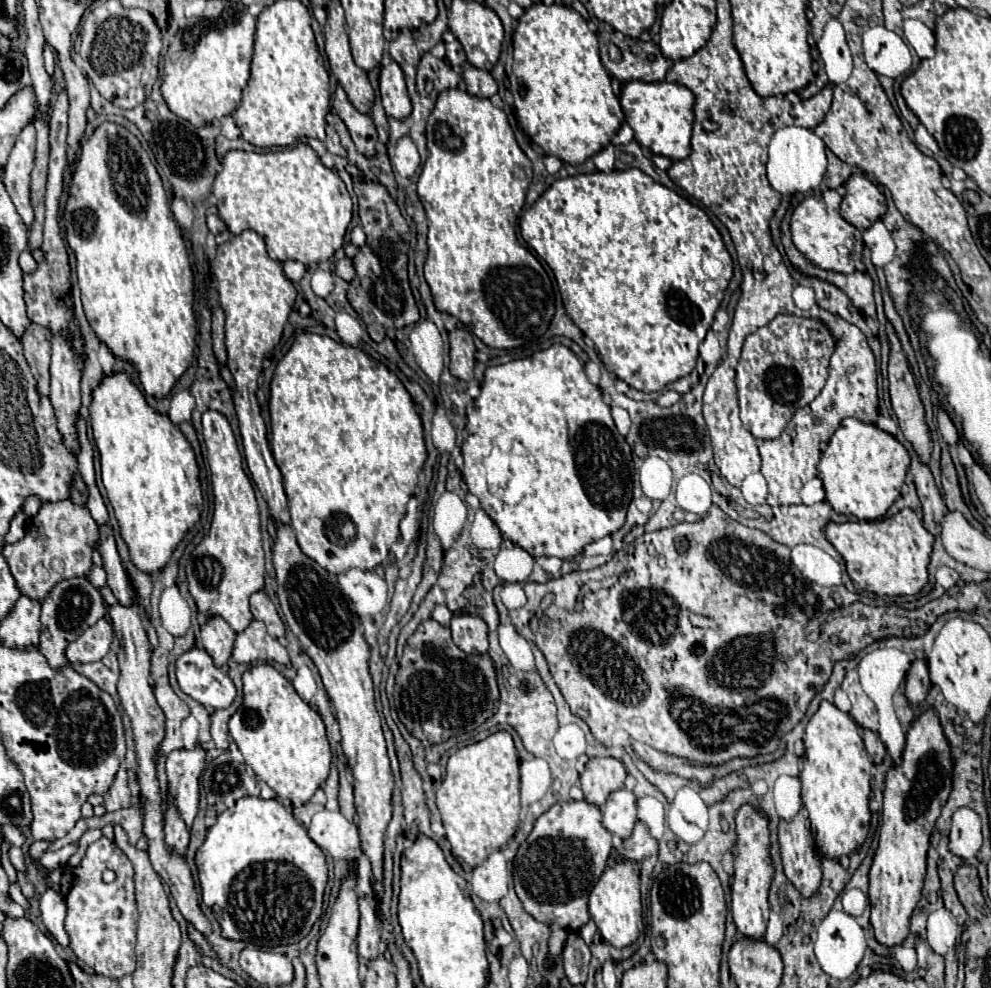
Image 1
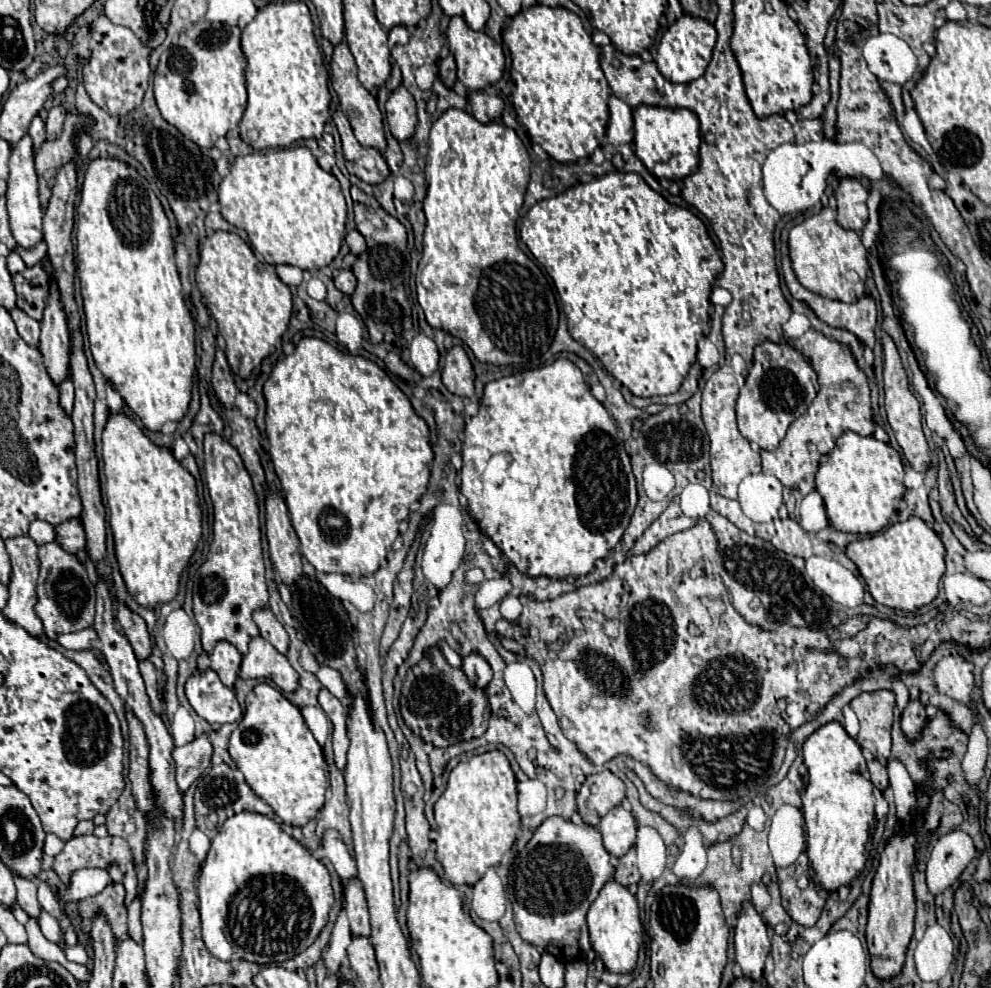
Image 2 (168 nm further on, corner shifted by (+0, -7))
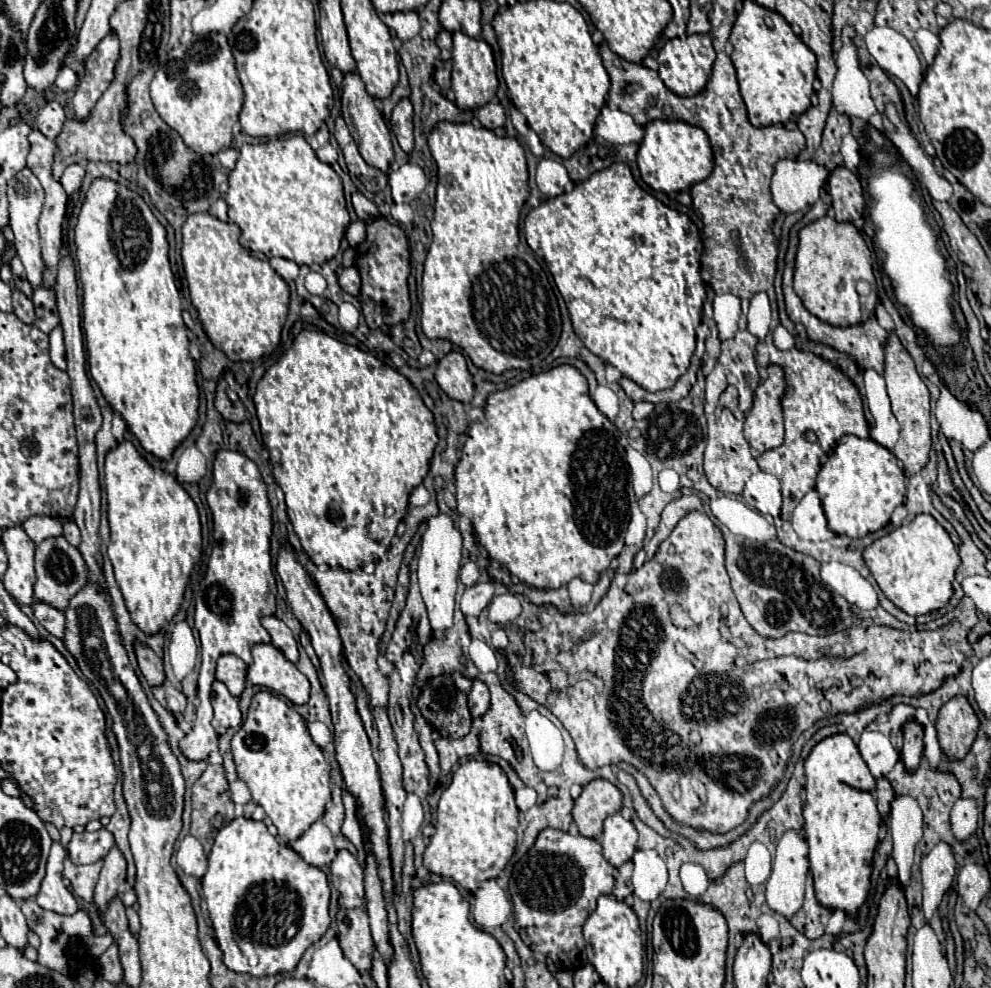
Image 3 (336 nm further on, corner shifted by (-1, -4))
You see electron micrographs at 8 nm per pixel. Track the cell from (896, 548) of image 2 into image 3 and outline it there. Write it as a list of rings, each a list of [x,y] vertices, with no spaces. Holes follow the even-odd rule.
[[[919,514],[913,522],[875,540],[863,552],[863,558],[885,596],[909,616],[929,614],[943,608],[953,596],[951,582],[961,564],[949,532],[931,514]]]

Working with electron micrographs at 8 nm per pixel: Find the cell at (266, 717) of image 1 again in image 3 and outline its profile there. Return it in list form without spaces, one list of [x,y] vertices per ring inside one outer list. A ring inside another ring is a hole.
[[[259,692],[253,696],[249,714],[241,726],[241,730],[231,740],[231,750],[237,766],[237,774],[247,782],[253,800],[265,810],[267,818],[271,818],[277,828],[277,836],[291,844],[295,838],[303,836],[309,826],[323,816],[327,800],[331,800],[331,784],[329,784],[329,764],[319,746],[311,740],[311,734],[303,722],[303,718],[293,712],[279,696],[271,692]]]

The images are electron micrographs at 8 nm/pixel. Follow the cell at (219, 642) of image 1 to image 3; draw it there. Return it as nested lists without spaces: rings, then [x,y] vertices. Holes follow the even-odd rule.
[[[225,654],[219,658],[217,662],[217,680],[221,680],[227,690],[231,692],[231,696],[239,698],[243,688],[245,688],[245,674],[247,674],[247,664],[233,656],[233,654]]]

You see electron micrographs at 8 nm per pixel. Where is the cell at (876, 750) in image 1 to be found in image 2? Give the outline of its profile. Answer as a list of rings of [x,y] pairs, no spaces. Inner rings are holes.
[[[872,759],[872,761],[868,763],[868,771],[870,771],[870,781],[874,783],[874,787],[878,787],[880,791],[884,791],[884,787],[888,785],[886,767],[884,767],[878,759]]]

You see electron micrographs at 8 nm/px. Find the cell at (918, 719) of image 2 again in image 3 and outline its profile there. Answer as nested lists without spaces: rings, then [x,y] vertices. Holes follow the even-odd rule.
[[[913,720],[907,722],[903,730],[901,760],[907,766],[907,770],[917,770],[921,758],[923,758],[923,728]]]

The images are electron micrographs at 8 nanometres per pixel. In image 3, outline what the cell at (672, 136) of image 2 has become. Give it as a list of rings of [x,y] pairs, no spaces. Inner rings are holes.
[[[655,120],[645,126],[645,136],[639,146],[637,164],[641,170],[641,178],[647,186],[651,186],[657,192],[673,194],[691,190],[693,184],[709,178],[713,170],[713,152],[707,134],[701,128],[695,128],[685,122]]]

